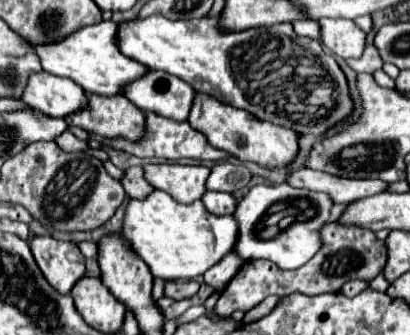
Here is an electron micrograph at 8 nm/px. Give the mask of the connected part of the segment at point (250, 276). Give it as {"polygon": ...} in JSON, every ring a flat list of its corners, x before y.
{"polygon":[[327,223,323,227,323,247,317,251,303,267,295,271,283,271,275,267,275,263,267,259,245,261,237,275,229,281,223,289,215,311,223,317,229,317,233,311,249,311,257,303,261,303,267,295,289,295,289,293,305,293,305,295,319,295,329,291,339,291,343,283,351,279,373,281,387,261,385,243,375,237,373,231,361,227,339,227,337,223]]}

